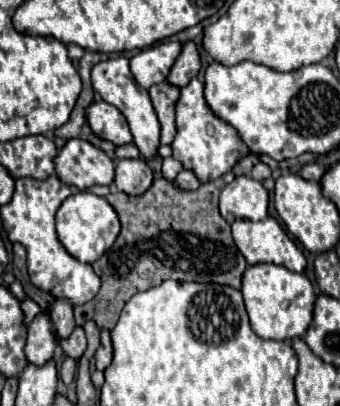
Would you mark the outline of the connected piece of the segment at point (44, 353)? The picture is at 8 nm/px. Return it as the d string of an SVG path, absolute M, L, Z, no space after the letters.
M38 314L28 326L28 342L26 342L26 360L34 366L44 366L56 348L56 334L48 314Z

